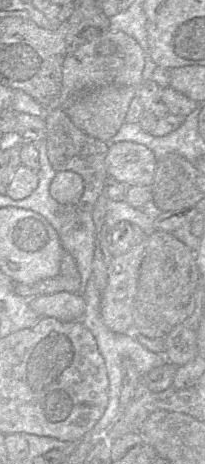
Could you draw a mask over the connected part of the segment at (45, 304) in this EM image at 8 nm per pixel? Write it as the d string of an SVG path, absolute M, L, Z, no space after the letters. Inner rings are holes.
M60 291L29 298L30 307L41 317L60 320L81 320L85 312L85 298L78 293Z

